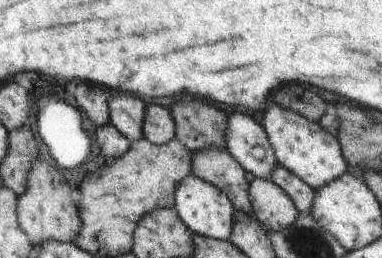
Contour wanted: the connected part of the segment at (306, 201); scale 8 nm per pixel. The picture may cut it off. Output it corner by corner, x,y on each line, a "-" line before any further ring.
282,165
274,167
270,181
290,197
300,215
307,215
310,212
310,207
312,207
316,195
315,190
310,185
306,185
302,179
296,177
294,173
290,173

